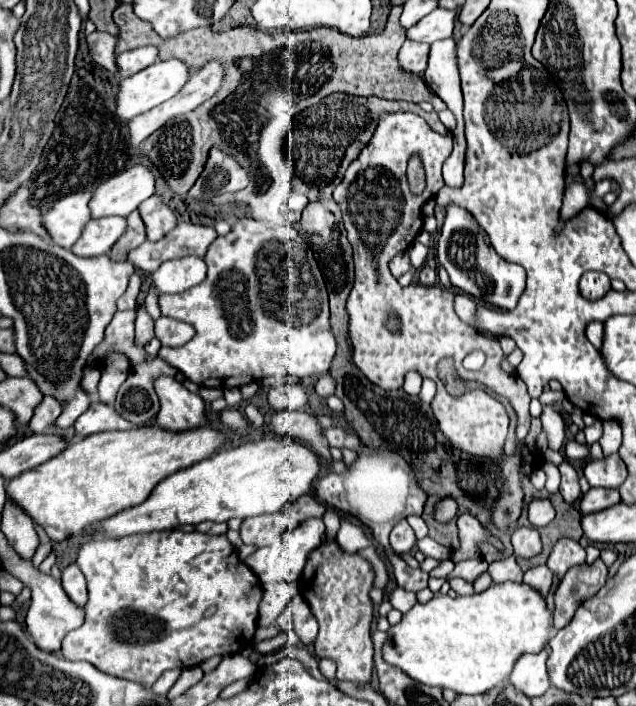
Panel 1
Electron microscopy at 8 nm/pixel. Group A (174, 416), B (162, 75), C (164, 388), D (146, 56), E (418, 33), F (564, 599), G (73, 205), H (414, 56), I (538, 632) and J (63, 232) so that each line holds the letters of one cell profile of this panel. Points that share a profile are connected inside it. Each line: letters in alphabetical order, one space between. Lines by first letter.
A C
B
D
E
F
G J
H
I

